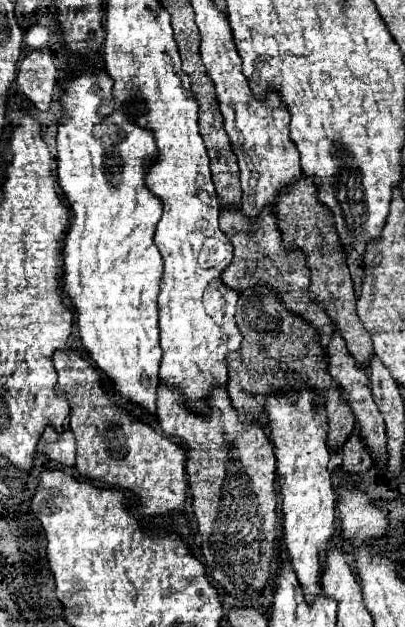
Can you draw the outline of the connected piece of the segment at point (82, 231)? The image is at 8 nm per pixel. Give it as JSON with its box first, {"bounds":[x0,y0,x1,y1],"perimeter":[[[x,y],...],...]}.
{"bounds":[57,70,163,414],"perimeter":[[[105,70],[99,74],[67,78],[63,84],[63,118],[57,134],[57,182],[71,206],[71,224],[63,244],[63,292],[69,296],[75,310],[83,350],[93,358],[95,366],[123,400],[155,414],[159,386],[157,370],[161,364],[157,296],[161,290],[163,260],[153,244],[153,234],[163,204],[145,186],[145,166],[155,158],[157,148],[151,130],[137,126],[125,108],[115,106],[115,112],[107,118],[97,114],[101,102],[115,100],[111,90],[113,80]]]}

